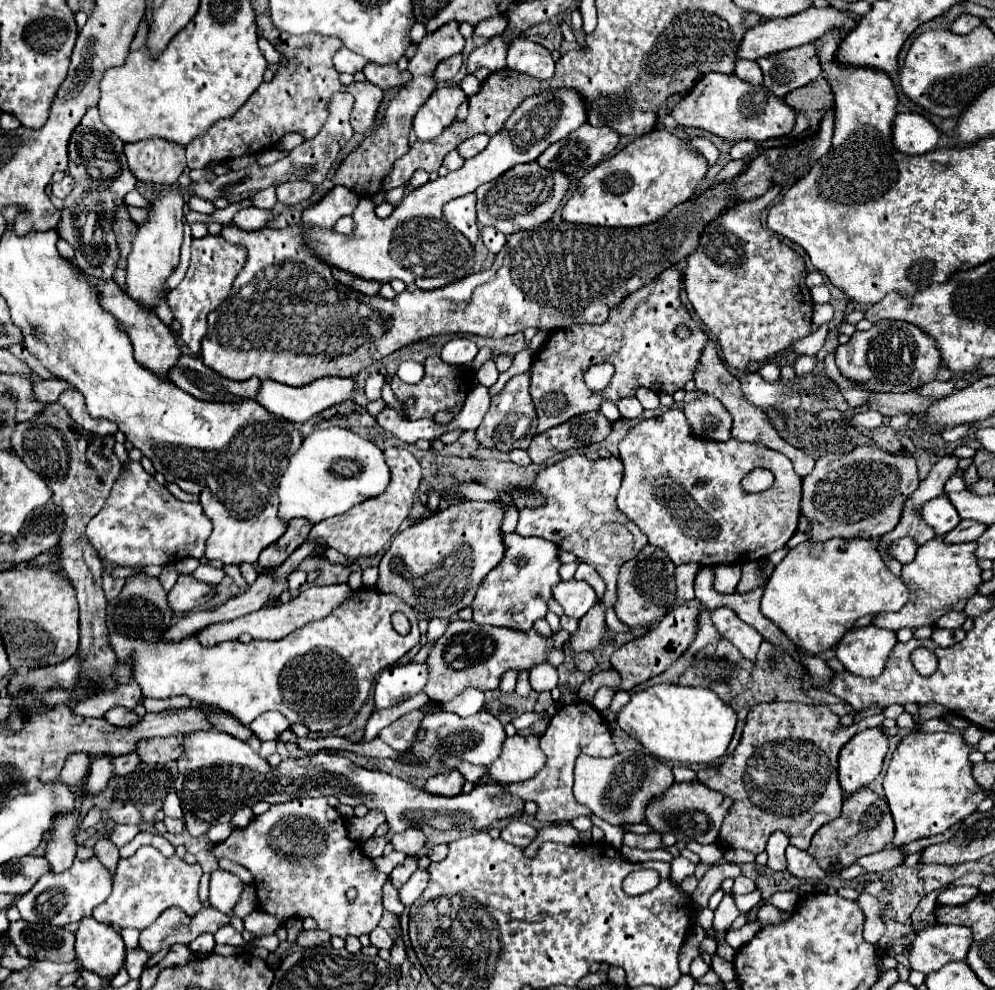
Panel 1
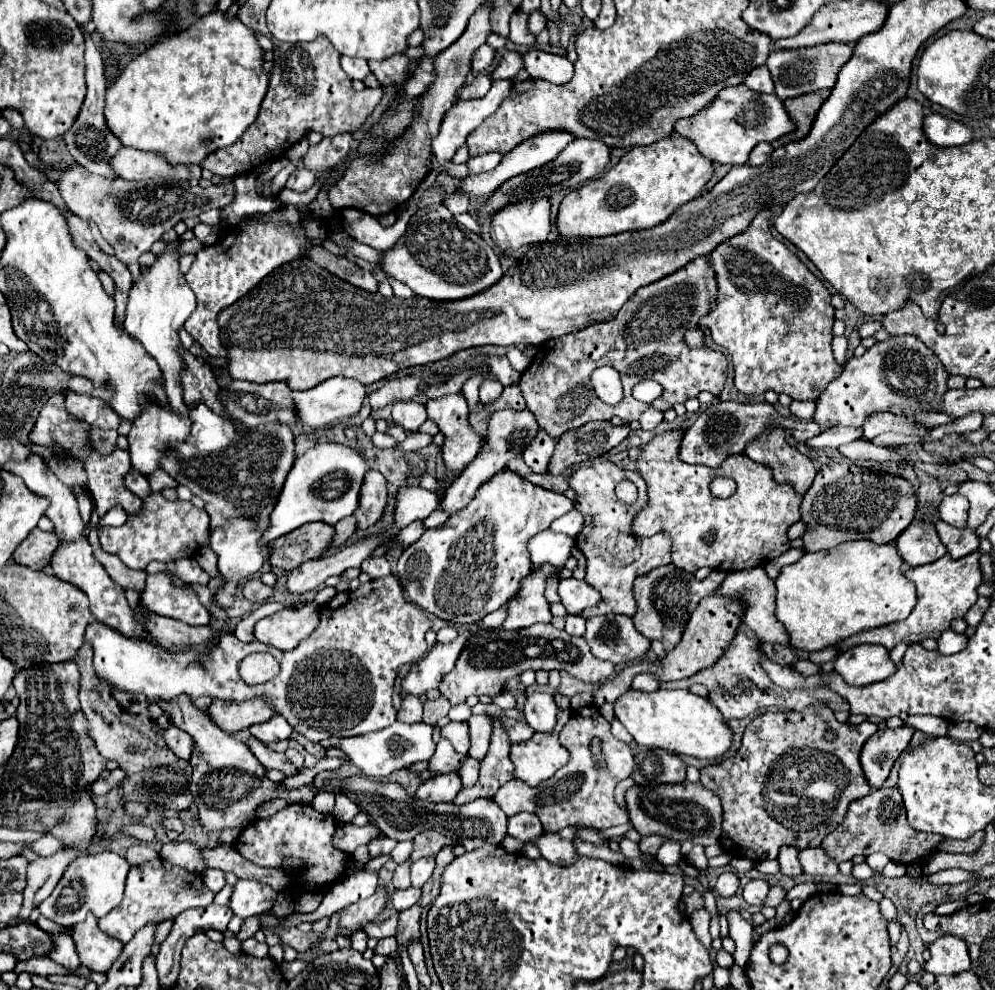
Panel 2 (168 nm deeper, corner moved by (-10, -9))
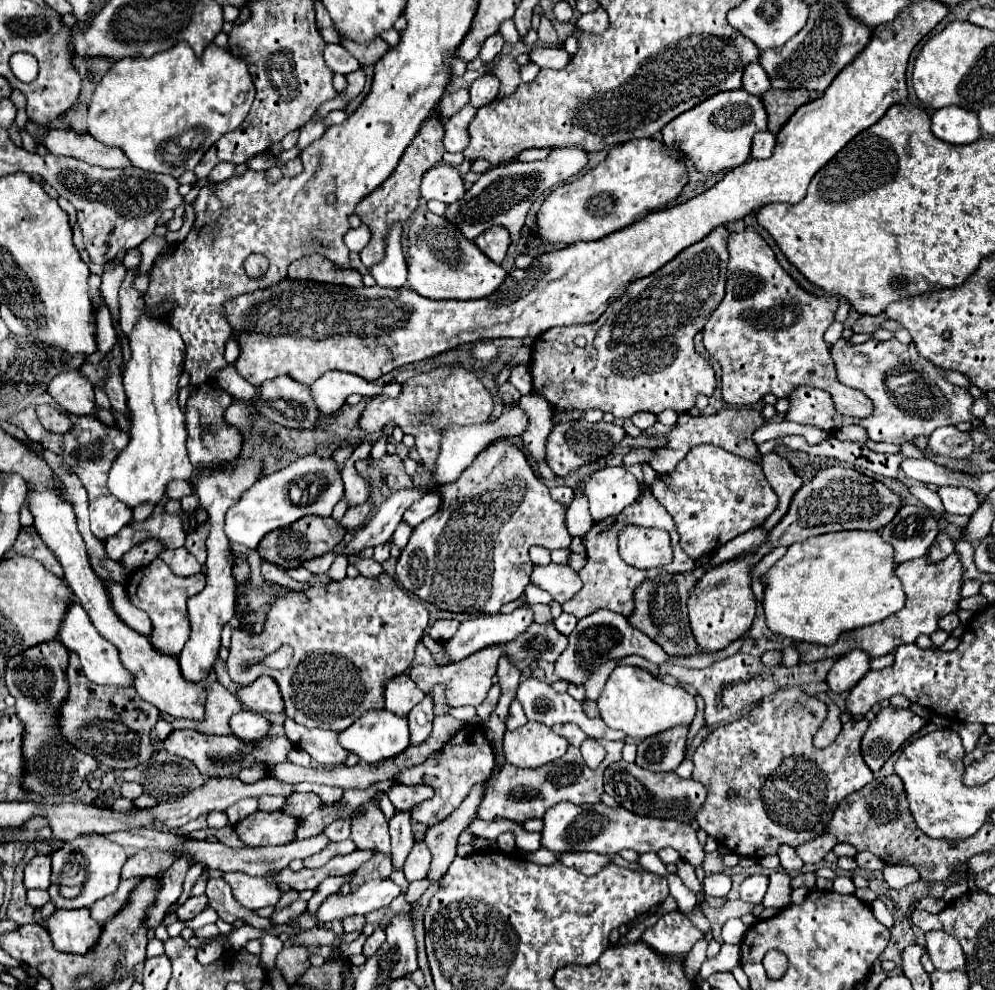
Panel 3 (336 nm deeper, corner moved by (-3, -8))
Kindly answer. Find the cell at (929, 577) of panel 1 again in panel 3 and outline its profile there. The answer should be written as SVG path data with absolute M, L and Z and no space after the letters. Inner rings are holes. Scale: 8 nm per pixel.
M952 553L952 557L946 557L944 561L930 563L924 557L916 561L906 561L896 567L896 575L904 585L904 593L908 597L906 605L902 611L890 615L888 619L860 627L854 631L846 631L840 635L840 639L834 645L820 645L820 643L796 643L796 649L800 651L800 661L802 663L812 663L828 657L840 657L844 653L850 653L854 649L866 651L870 657L880 657L886 653L892 653L896 647L902 643L914 643L918 635L930 635L938 629L940 617L958 611L960 603L960 587L962 587L962 573L964 567L958 559L958 553Z

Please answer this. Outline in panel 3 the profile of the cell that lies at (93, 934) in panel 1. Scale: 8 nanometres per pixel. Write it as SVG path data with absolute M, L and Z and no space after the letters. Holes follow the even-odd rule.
M88 909L54 911L48 919L48 933L58 951L84 955L100 939L102 927L92 921Z

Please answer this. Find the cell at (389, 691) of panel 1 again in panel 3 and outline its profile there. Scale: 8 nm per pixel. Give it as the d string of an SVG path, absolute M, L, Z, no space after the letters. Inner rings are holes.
M528 607L516 609L510 615L480 615L462 621L456 635L442 643L444 653L452 663L494 643L506 643L522 635L532 625L532 611Z

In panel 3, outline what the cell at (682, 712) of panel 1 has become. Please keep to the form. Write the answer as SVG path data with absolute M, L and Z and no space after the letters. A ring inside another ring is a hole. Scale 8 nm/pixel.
M616 667L610 673L596 705L600 709L600 717L608 727L620 729L626 733L626 737L640 741L680 725L690 727L696 715L696 701L688 691L666 685L638 667Z

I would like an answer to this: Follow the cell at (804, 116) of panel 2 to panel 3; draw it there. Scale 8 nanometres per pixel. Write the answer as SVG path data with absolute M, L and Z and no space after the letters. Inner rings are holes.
M768 89L762 95L762 101L768 111L768 129L774 135L778 135L780 129L792 117L792 113L796 113L798 107L812 101L812 91L808 91L808 89L788 89L788 91Z

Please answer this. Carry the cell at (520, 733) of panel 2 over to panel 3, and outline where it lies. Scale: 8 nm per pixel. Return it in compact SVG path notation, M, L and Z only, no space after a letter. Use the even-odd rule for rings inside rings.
M514 701L514 703L510 705L510 711L508 711L508 729L510 729L510 731L514 731L514 729L522 727L526 721L528 721L528 719L526 719L526 715L524 715L524 711L522 711L520 703L518 703L518 701Z

